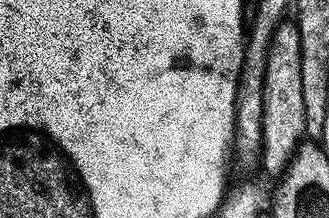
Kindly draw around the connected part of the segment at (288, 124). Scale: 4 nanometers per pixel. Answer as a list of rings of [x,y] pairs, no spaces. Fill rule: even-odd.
[[[284,22],[271,43],[263,87],[263,151],[260,162],[262,160],[268,170],[283,171],[305,137],[302,62],[300,29],[295,23]]]

